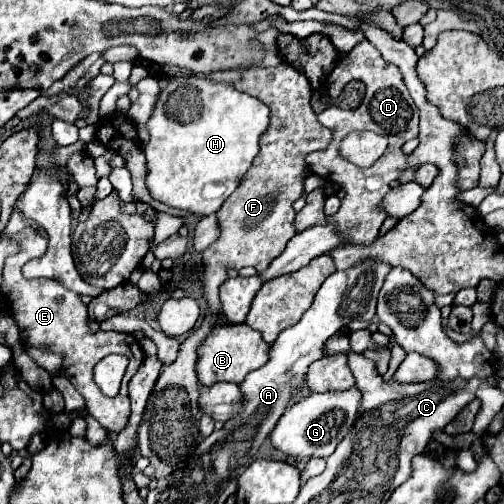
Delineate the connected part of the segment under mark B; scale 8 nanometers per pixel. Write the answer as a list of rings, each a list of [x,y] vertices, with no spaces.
[[[246,323],[242,325],[216,325],[214,331],[202,341],[202,347],[198,347],[198,381],[200,385],[214,385],[218,381],[232,381],[242,383],[242,379],[262,367],[268,359],[270,345],[262,339],[262,335],[254,329],[250,329]]]

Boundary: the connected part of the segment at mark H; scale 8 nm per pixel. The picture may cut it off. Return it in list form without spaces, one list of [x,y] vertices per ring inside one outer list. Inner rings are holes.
[[[198,75],[178,77],[176,83],[180,83],[180,87],[174,93],[166,89],[160,93],[154,115],[148,121],[150,141],[144,145],[148,167],[146,187],[152,199],[162,201],[174,209],[190,211],[194,215],[210,215],[222,207],[222,203],[234,193],[234,189],[240,185],[242,177],[250,169],[252,159],[258,155],[258,139],[270,123],[270,111],[256,97],[238,93],[230,83],[214,83]],[[194,93],[198,95],[200,111],[190,123],[180,123],[174,117],[186,117],[186,97],[192,97]]]

